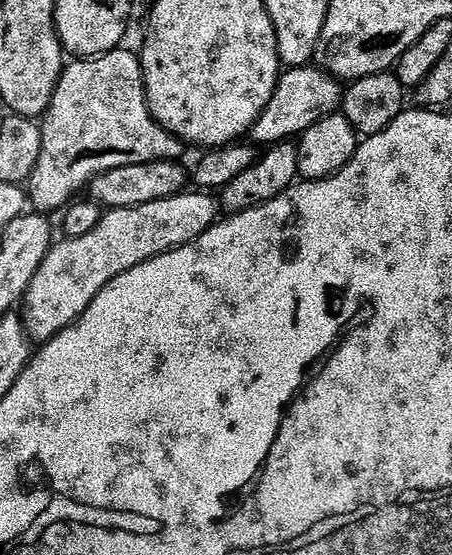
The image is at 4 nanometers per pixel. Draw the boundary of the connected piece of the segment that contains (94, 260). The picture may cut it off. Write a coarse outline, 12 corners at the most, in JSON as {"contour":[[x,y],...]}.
{"contour":[[210,193],[107,210],[56,241],[28,284],[36,343],[114,278],[215,225]]}

